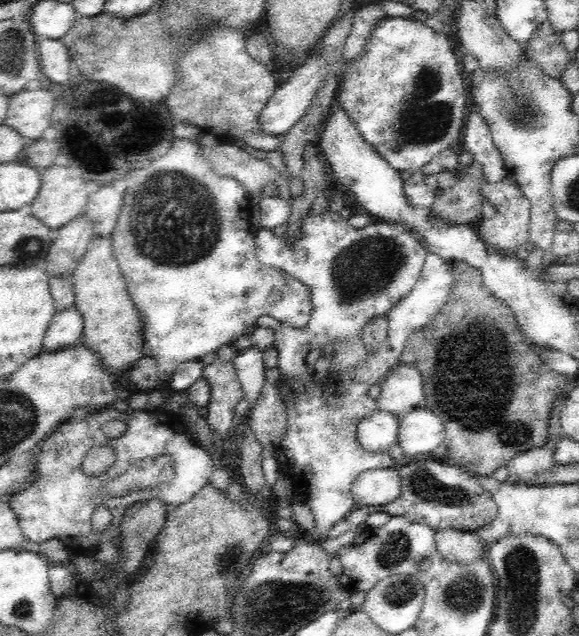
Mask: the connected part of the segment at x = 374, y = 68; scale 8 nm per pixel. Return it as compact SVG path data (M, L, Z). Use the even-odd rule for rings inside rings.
M385 16L371 30L363 51L341 67L342 80L336 94L339 103L357 124L361 136L387 158L393 169L419 170L448 149L453 141L457 141L459 133L463 133L463 126L470 115L467 103L471 99L467 93L471 86L468 86L468 75L457 55L461 53L449 44L448 29L435 31L414 17Z

